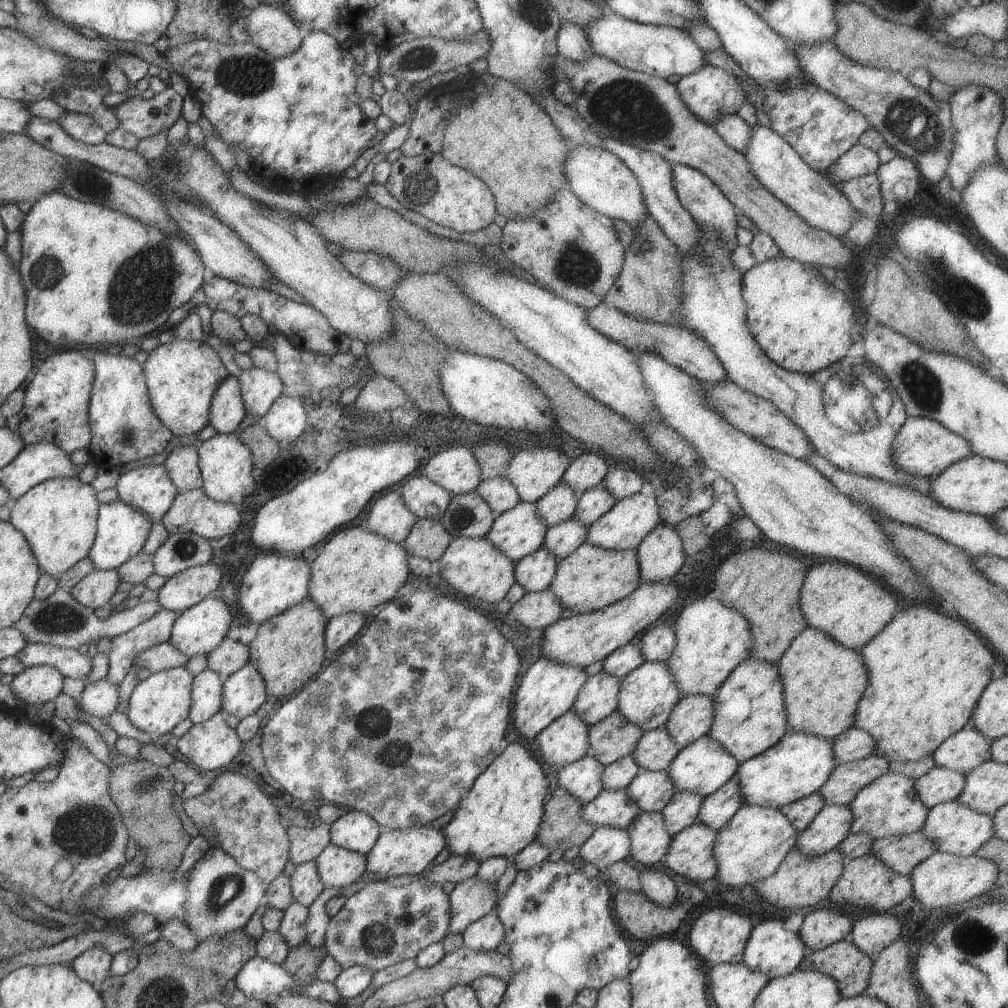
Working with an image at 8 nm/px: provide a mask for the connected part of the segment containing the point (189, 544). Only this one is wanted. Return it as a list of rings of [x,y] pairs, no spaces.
[[[176,533],[171,534],[162,546],[153,554],[154,573],[164,576],[164,578],[172,578],[175,574],[182,572],[190,567],[210,563],[212,558],[212,548],[209,540],[196,533]]]

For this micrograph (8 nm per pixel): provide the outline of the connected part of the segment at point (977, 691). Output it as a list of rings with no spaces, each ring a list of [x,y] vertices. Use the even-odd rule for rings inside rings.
[[[926,604],[900,610],[860,652],[870,678],[857,704],[853,726],[870,733],[876,742],[874,754],[889,761],[917,761],[928,757],[948,737],[968,726],[979,698],[992,680],[995,663],[992,650],[980,641],[969,624]]]

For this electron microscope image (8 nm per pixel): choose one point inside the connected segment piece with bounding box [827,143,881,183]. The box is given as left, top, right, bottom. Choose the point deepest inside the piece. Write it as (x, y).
(859, 160)

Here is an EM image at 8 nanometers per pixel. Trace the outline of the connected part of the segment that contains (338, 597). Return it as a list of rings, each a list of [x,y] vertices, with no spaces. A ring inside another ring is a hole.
[[[364,526],[344,528],[324,544],[322,553],[311,562],[308,598],[318,605],[328,620],[351,612],[367,614],[383,602],[396,599],[396,593],[403,592],[406,576],[410,573],[409,554],[403,545],[382,538]]]

